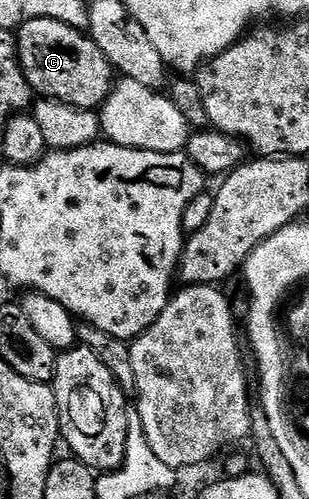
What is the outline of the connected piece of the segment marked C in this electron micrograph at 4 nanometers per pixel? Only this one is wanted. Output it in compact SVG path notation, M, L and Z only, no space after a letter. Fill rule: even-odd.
M29 19L17 30L19 46L19 62L23 68L25 79L31 85L32 94L40 98L52 97L55 101L64 101L82 109L98 110L107 102L111 86L117 80L117 74L111 68L109 59L97 47L97 43L84 30L74 29L57 19Z

